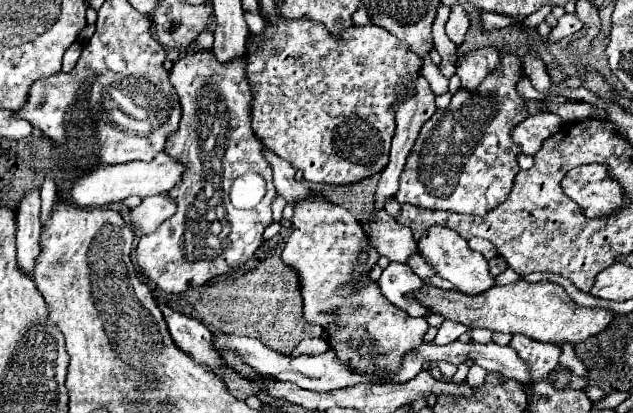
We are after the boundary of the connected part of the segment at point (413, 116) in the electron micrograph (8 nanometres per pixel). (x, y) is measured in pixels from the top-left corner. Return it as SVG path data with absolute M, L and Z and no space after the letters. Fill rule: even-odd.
M417 74L413 80L413 94L409 94L409 90L405 88L405 84L399 84L397 86L397 106L395 106L395 136L393 136L393 144L391 144L391 158L389 158L389 164L387 168L383 170L381 174L381 180L379 180L379 186L377 186L377 192L375 192L375 208L383 208L383 202L387 198L395 198L395 192L397 192L397 186L399 186L399 176L403 172L403 166L405 166L405 158L407 154L411 152L417 136L419 136L419 130L421 126L435 114L437 106L435 106L435 96L429 88L429 82L425 80L423 74Z

